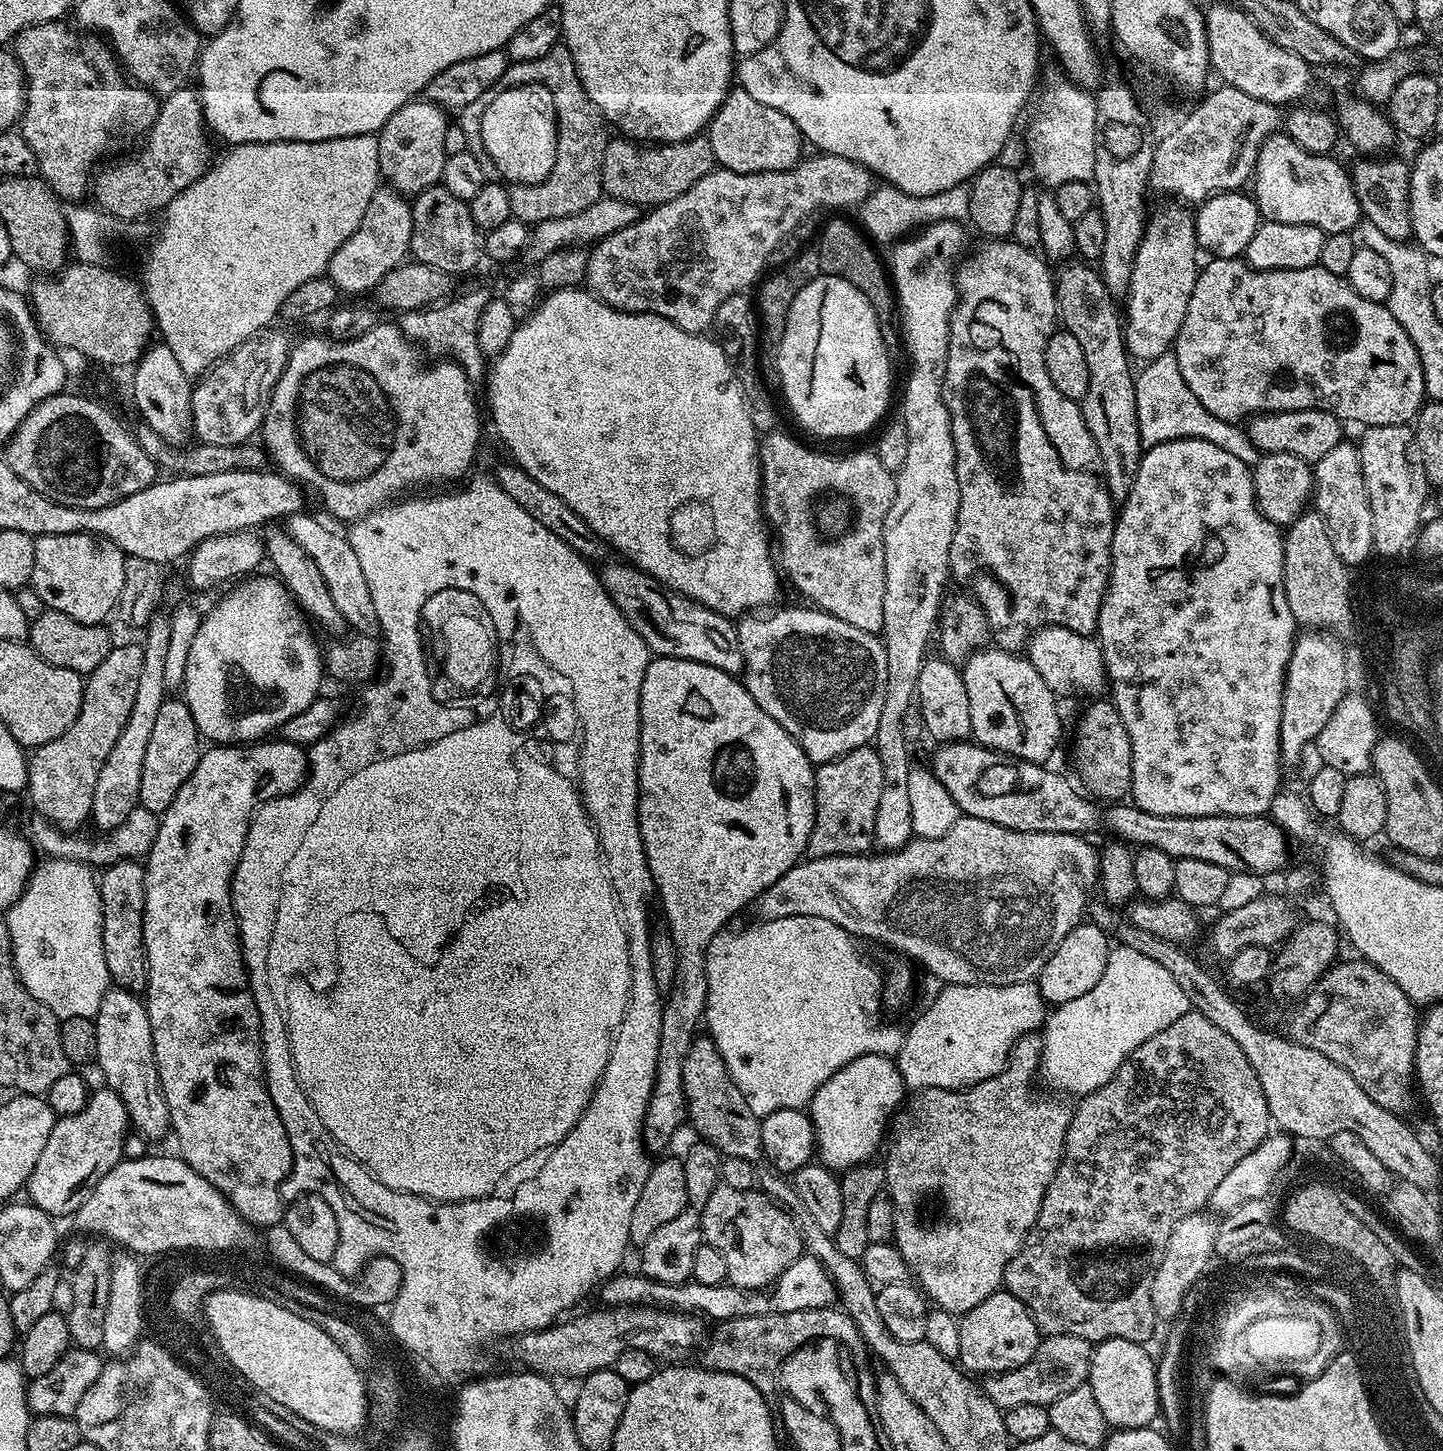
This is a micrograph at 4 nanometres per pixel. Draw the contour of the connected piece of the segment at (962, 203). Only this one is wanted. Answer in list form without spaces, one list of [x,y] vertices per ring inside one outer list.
[[[884,184],[873,189],[871,195],[860,205],[858,213],[860,212],[862,220],[861,227],[875,243],[892,244],[907,237],[916,229],[936,224],[938,221],[965,221],[969,214],[969,200],[968,184],[959,184],[950,190],[924,196],[908,195],[892,185]]]

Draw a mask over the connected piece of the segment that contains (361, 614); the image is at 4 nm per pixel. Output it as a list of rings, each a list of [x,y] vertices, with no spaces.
[[[297,514],[287,517],[286,529],[294,542],[314,560],[315,566],[326,582],[326,588],[334,598],[334,605],[345,618],[349,629],[361,636],[373,638],[380,636],[380,624],[376,621],[374,598],[370,598],[370,586],[366,586],[366,574],[362,574],[362,566],[358,562],[358,554],[354,554],[354,546],[350,546],[347,535],[327,528],[320,520],[309,514]]]

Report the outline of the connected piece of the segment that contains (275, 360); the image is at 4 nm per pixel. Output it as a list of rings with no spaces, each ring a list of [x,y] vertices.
[[[269,326],[242,342],[228,356],[216,361],[192,389],[192,432],[199,443],[211,446],[247,444],[264,426],[264,413],[292,353],[293,337]]]

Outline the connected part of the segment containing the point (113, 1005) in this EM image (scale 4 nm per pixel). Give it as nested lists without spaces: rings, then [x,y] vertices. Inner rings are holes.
[[[109,987],[108,993],[102,998],[102,1006],[98,1006],[96,1021],[96,1033],[98,1034],[98,1046],[96,1047],[95,1063],[100,1064],[100,1072],[105,1076],[107,1087],[113,1088],[122,1098],[122,1102],[128,1111],[128,1119],[131,1127],[137,1133],[154,1142],[170,1128],[168,1119],[168,1107],[166,1098],[162,1095],[162,1086],[156,1069],[154,1058],[154,1042],[150,1030],[150,1018],[145,1001],[135,992],[127,992],[124,988]]]

